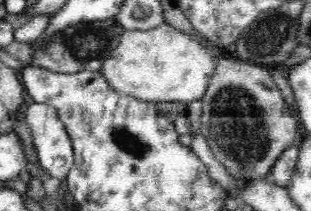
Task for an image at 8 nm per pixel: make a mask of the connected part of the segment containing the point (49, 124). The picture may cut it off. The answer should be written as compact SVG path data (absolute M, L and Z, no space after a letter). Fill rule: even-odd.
M34 102L28 105L25 121L33 136L37 162L52 178L65 183L73 164L73 141L57 110L50 104Z

